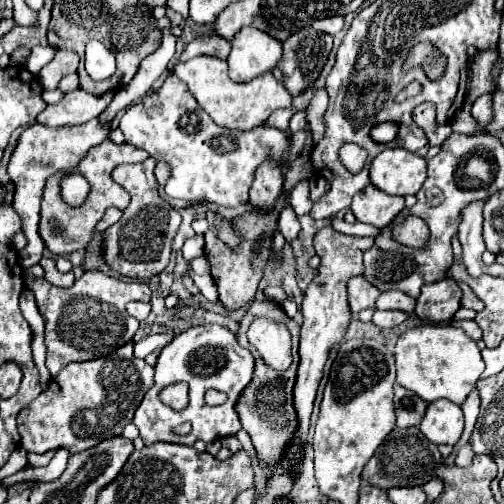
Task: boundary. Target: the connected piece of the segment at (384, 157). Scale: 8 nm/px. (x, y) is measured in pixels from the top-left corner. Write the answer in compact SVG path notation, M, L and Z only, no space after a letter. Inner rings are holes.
M384 150L370 164L370 182L386 194L416 194L424 180L426 160L408 150Z

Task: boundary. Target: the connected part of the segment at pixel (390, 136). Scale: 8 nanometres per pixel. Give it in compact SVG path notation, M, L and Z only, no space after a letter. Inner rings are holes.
M386 122L386 124L376 124L372 130L370 130L370 136L372 136L372 140L374 142L392 142L394 138L396 138L396 134L398 134L398 126L396 124L390 124L390 122Z

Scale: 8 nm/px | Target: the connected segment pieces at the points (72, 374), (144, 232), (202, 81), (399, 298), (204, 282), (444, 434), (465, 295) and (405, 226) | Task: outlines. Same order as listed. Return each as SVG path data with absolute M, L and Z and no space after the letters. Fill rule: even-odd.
M132 342L120 346L112 356L64 366L48 390L18 414L20 446L36 454L68 448L72 456L102 440L122 436L124 426L132 422L140 400L152 386L152 378L154 368L132 354Z
M148 158L142 164L124 164L112 170L112 178L120 182L132 196L130 206L124 210L122 218L104 232L102 238L102 260L112 270L132 280L150 280L160 274L170 260L172 240L180 226L180 214L168 208L158 194L158 182L154 178L156 160Z
M196 56L188 62L176 64L172 72L188 84L200 108L208 112L218 126L250 130L254 126L264 124L274 110L292 104L290 92L272 76L272 72L264 72L264 76L256 76L256 80L250 80L246 84L236 84L228 78L228 64L220 58Z
M388 290L388 292L382 292L380 298L376 300L376 310L378 306L404 306L404 312L412 314L414 312L414 298L406 296L404 292L400 290Z
M187 265L187 272L190 277L200 288L200 292L202 292L202 296L208 300L208 302L212 302L212 304L216 304L218 302L218 290L216 290L216 284L214 284L214 280L212 280L212 276L199 276L198 274L194 274L190 265Z
M436 400L428 406L420 430L434 444L454 446L464 430L464 416L458 404L450 400Z
M461 282L457 284L462 290L461 306L467 309L472 309L477 313L481 312L485 307L484 303L476 297L467 284Z
M406 216L406 220L398 226L394 226L392 230L392 238L408 248L426 248L428 244L428 226L424 224L424 220L416 218L416 216Z

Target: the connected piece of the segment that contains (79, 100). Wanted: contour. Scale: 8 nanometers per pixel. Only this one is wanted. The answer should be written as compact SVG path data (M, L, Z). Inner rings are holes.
M72 90L66 92L64 98L58 104L46 106L36 122L48 126L48 128L60 128L60 126L76 126L84 124L92 118L96 118L110 102L114 94L104 94L104 96L94 96L84 90Z

